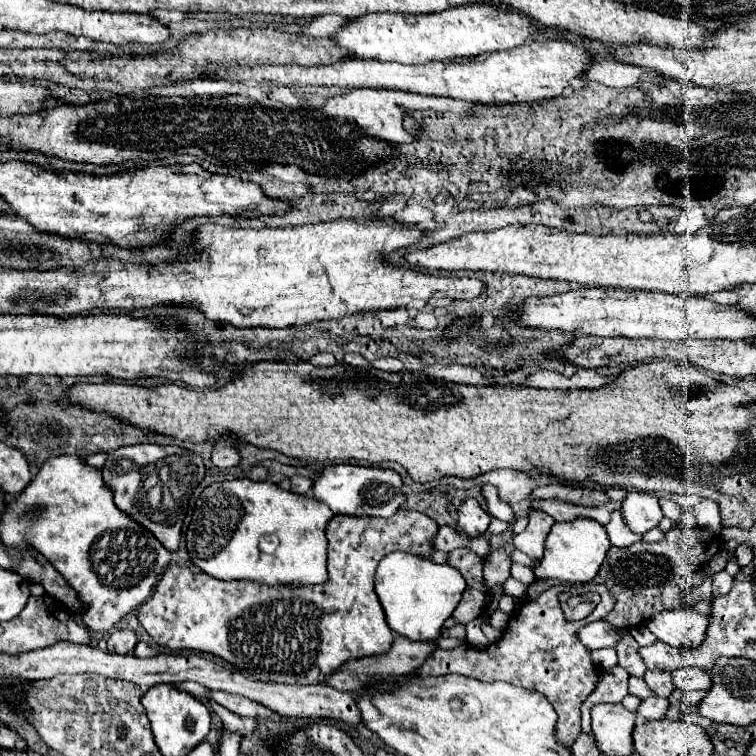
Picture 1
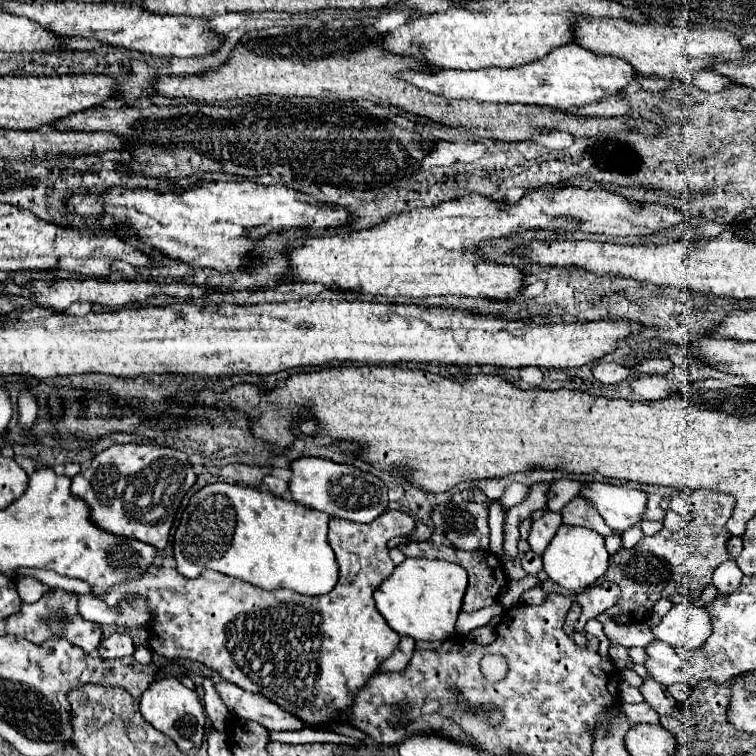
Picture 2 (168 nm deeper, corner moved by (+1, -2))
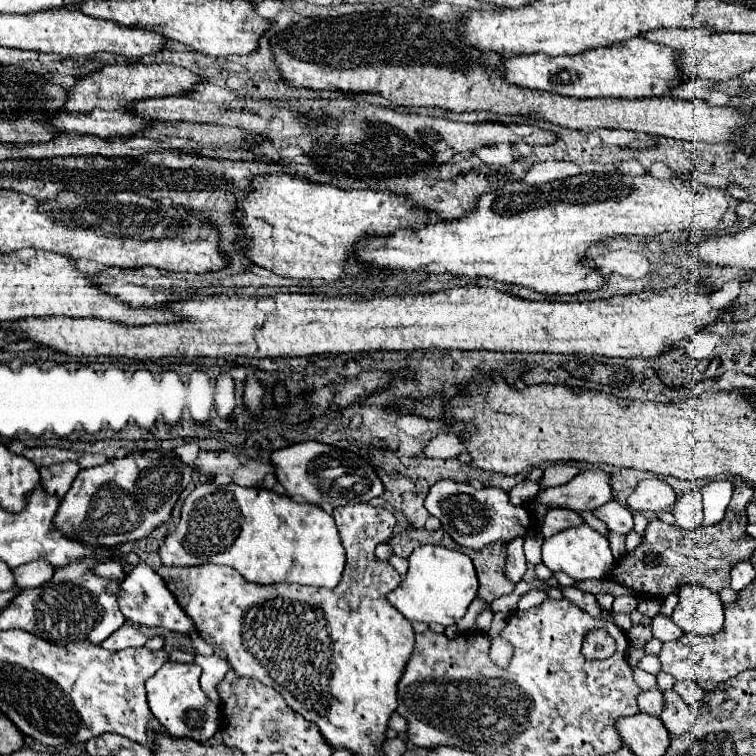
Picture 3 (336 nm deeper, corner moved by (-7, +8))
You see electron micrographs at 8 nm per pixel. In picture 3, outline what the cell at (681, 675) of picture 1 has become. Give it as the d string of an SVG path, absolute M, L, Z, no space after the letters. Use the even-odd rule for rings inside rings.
M691 681L675 683L673 689L675 689L675 693L677 693L687 705L695 705L695 703L699 703L699 701L703 699L703 695L705 695L705 691L703 691L699 685L691 683Z

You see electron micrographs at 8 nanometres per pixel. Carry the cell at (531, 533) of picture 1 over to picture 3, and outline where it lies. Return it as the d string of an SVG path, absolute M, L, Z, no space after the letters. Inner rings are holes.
M549 509L545 519L543 519L541 533L545 537L551 537L551 535L555 535L559 531L565 531L569 527L577 527L581 523L583 523L583 519L575 511L569 511L569 509Z

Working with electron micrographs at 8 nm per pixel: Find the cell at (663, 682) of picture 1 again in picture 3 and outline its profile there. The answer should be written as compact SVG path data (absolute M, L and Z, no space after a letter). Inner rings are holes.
M665 691L663 695L665 695L665 709L659 715L659 719L663 721L671 739L681 737L689 731L689 727L695 719L691 713L691 707L685 705L685 701L675 691Z

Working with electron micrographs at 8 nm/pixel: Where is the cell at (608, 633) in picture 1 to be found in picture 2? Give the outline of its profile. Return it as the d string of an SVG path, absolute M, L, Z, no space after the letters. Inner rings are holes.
M603 615L603 633L611 645L623 645L623 647L647 647L647 643L655 639L645 623L637 625L617 623L607 615Z

